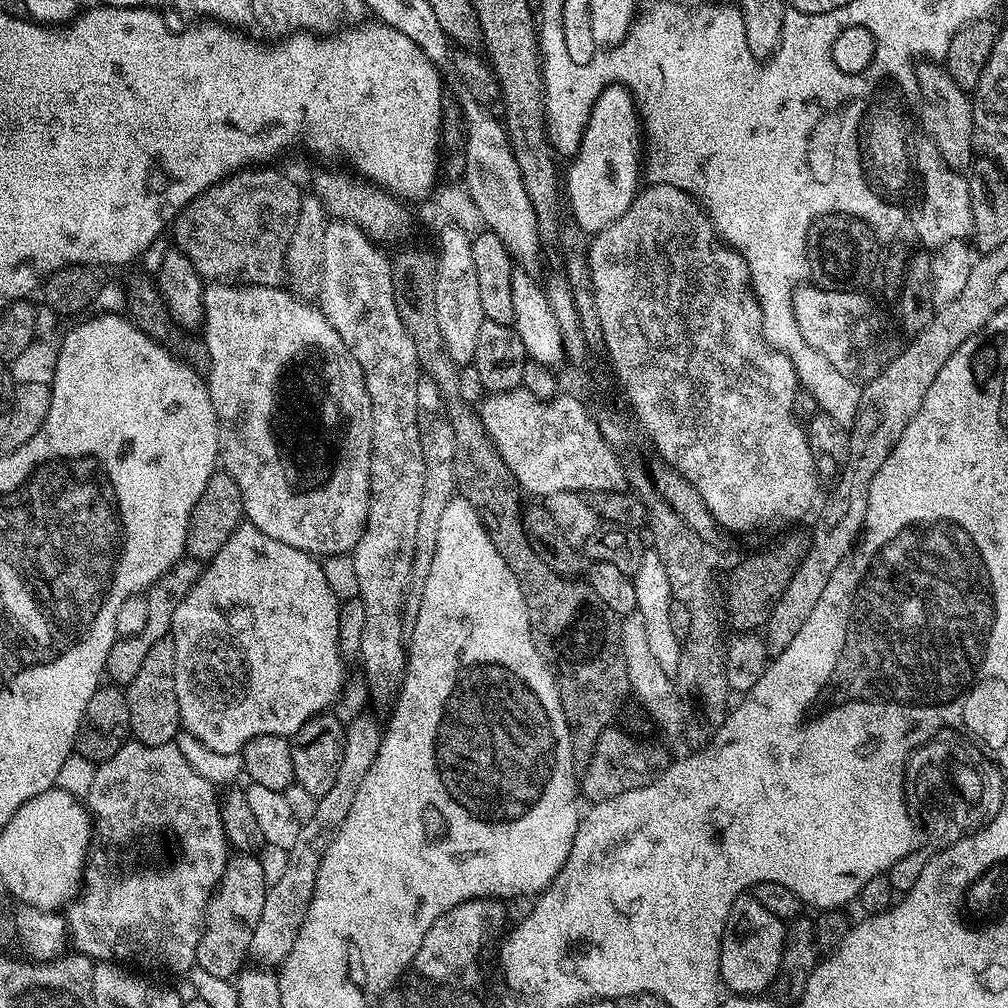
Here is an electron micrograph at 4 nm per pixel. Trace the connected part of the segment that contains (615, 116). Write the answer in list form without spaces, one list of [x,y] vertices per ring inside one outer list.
[[[611,84],[596,97],[572,158],[568,178],[566,174],[567,207],[568,204],[572,207],[575,227],[589,234],[601,232],[630,210],[636,193],[642,188],[640,114],[636,111],[636,98],[623,84]]]

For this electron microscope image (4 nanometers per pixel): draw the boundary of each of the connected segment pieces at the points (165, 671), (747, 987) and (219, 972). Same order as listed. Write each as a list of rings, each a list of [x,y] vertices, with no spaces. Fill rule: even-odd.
[[[165,638],[150,646],[142,667],[134,682],[126,685],[126,695],[130,706],[130,726],[132,736],[146,746],[162,746],[173,743],[182,732],[178,694],[174,694],[174,642]]]
[[[752,895],[738,897],[726,918],[720,939],[720,979],[729,993],[759,997],[775,985],[782,962],[785,927],[785,921],[774,918],[774,914]]]
[[[229,855],[226,870],[208,900],[208,909],[204,911],[204,933],[196,951],[197,965],[206,970],[206,974],[232,980],[245,967],[244,959],[249,959],[252,951],[254,930],[258,930],[258,918],[262,918],[268,886],[259,855]]]

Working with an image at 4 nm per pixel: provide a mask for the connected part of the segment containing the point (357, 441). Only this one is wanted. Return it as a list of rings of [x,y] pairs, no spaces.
[[[227,282],[209,283],[204,290],[203,332],[204,344],[202,343],[202,348],[204,352],[208,351],[208,364],[210,366],[208,372],[206,371],[206,383],[208,393],[210,394],[210,402],[214,406],[216,425],[218,426],[218,442],[220,443],[219,463],[222,465],[223,471],[229,472],[231,476],[235,476],[241,482],[247,481],[246,478],[248,476],[249,482],[256,487],[242,487],[244,514],[247,523],[253,524],[258,530],[262,530],[264,534],[270,534],[270,538],[278,538],[278,542],[286,542],[286,546],[294,546],[303,552],[310,552],[317,558],[342,554],[343,552],[351,553],[355,549],[356,543],[362,538],[364,527],[366,526],[366,518],[368,517],[368,507],[370,506],[370,458],[372,457],[372,407],[370,406],[370,394],[366,390],[366,382],[362,374],[362,366],[358,366],[358,358],[354,358],[354,354],[348,349],[346,342],[342,342],[342,338],[338,338],[338,330],[334,330],[334,326],[330,326],[330,322],[321,314],[319,307],[315,303],[309,302],[307,299],[301,298],[283,287],[271,288],[270,286],[258,286],[257,284],[239,285]]]

